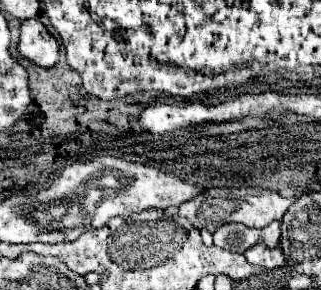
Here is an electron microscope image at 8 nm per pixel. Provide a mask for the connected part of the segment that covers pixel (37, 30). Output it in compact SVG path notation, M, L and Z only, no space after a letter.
M26 19L20 25L18 53L40 67L54 67L58 59L58 41L38 19Z

